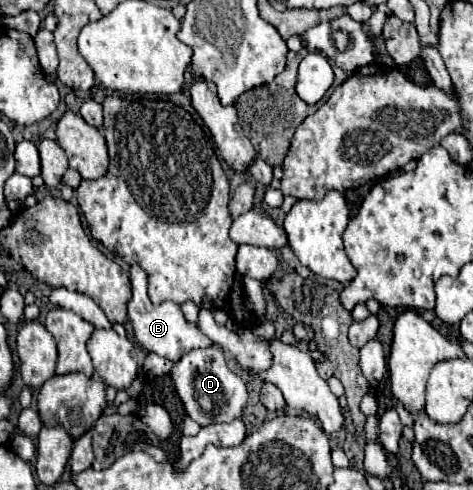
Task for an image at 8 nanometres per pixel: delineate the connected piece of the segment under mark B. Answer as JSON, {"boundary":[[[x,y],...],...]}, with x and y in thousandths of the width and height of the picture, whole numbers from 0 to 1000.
{"boundary":[[[277,543],[277,584],[281,584],[281,608],[273,616],[273,653],[281,657],[290,698],[311,718],[323,718],[362,739],[374,739],[391,718],[400,718],[408,710],[450,706],[450,698],[421,673],[416,661],[391,653],[391,645],[374,620],[366,620],[366,616],[340,616],[336,624],[319,620],[319,612],[311,604],[311,559],[294,543]]]}

